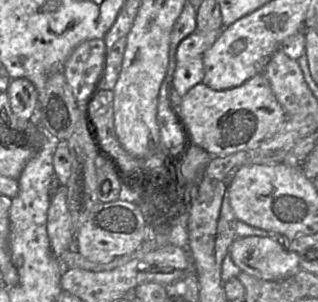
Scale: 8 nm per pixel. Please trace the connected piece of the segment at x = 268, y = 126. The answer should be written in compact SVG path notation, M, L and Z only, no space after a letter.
M263 73L239 87L221 91L212 90L201 82L182 98L180 113L189 131L191 142L212 157L225 157L254 148L273 136L287 119Z

